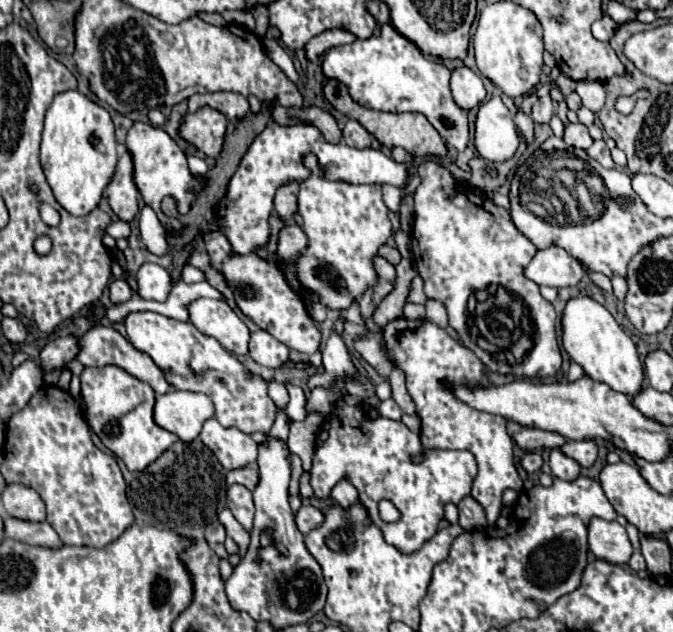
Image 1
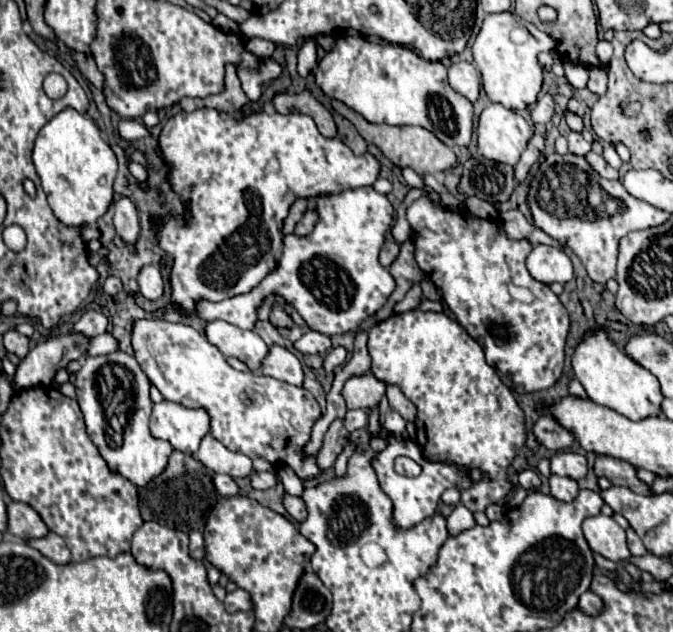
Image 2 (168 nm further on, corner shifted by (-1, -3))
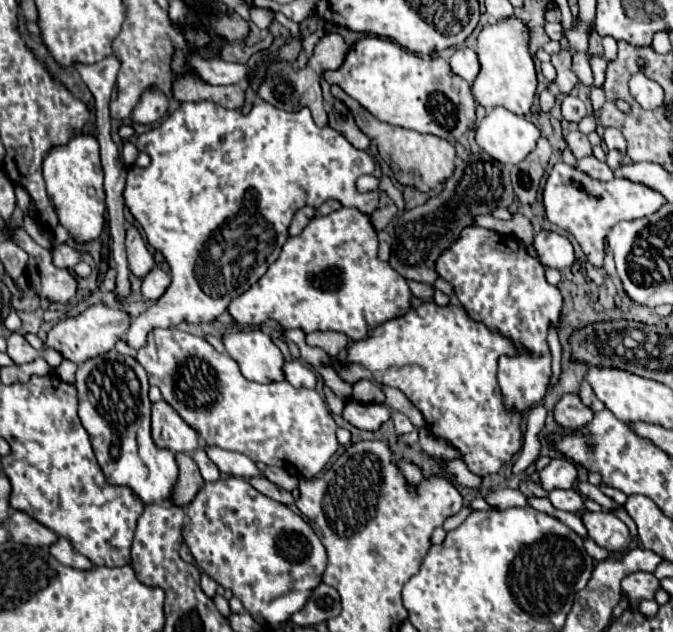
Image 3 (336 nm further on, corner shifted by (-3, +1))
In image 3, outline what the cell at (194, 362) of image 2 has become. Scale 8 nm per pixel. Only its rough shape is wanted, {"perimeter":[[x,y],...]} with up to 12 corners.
{"perimeter":[[152,329],[136,361],[206,445],[312,479],[338,451],[314,389],[248,381]]}

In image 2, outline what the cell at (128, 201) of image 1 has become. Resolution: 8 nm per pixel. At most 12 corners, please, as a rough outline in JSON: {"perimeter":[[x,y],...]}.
{"perimeter":[[120,195],[114,201],[114,229],[134,243],[140,219],[134,203]]}

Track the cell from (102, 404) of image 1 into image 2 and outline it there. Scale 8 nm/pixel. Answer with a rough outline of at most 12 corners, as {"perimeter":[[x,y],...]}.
{"perimeter":[[122,351],[86,357],[76,395],[92,443],[138,487],[172,445],[152,437],[150,381]]}

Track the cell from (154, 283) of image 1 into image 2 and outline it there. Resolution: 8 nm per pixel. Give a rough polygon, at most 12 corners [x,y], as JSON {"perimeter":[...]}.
{"perimeter":[[156,265],[140,269],[138,285],[146,299],[164,293],[162,275]]}

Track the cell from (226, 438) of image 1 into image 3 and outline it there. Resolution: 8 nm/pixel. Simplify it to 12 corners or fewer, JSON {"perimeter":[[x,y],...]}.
{"perimeter":[[206,447],[220,473],[244,477],[260,475],[244,453]]}

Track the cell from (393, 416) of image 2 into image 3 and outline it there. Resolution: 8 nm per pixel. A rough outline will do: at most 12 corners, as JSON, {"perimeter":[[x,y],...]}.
{"perimeter":[[394,413],[396,433],[412,433],[414,425],[404,413]]}

